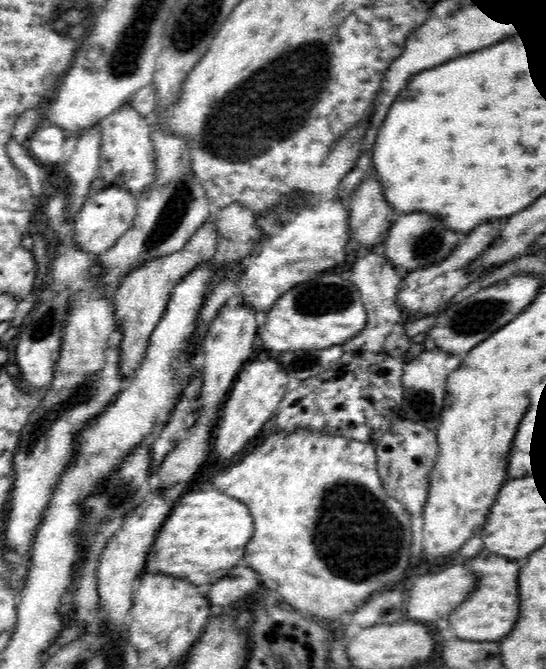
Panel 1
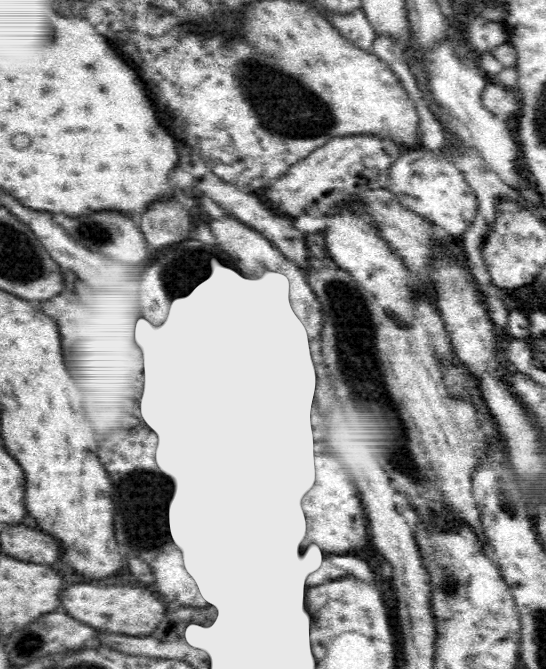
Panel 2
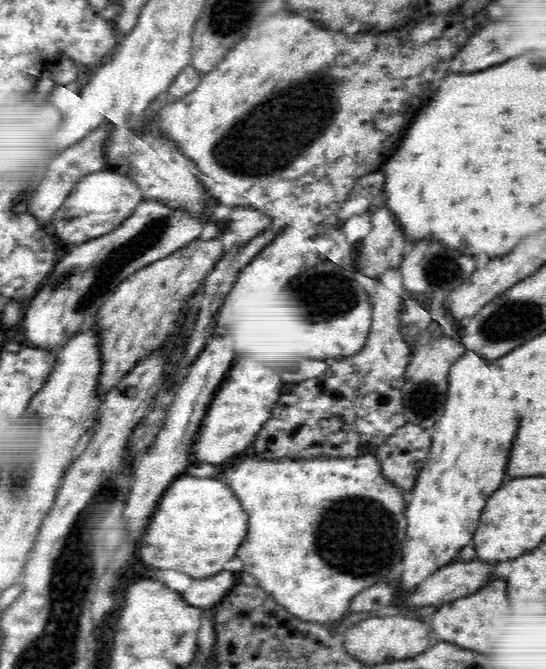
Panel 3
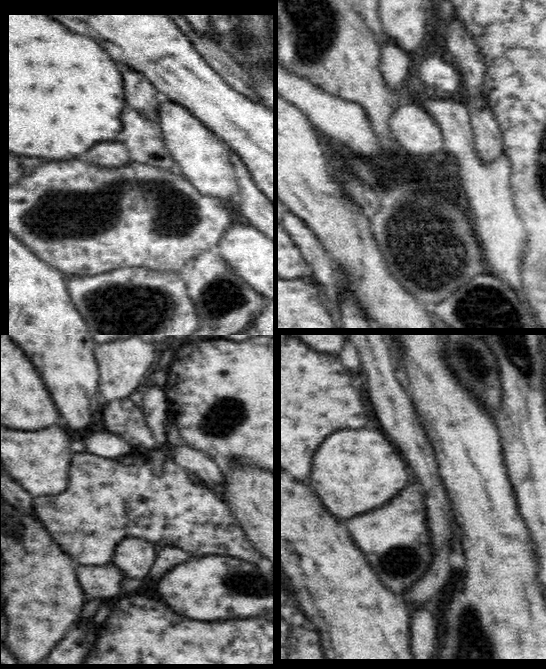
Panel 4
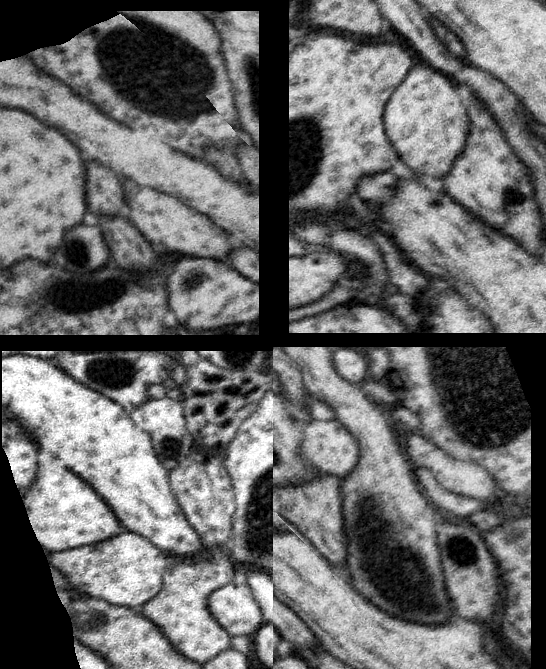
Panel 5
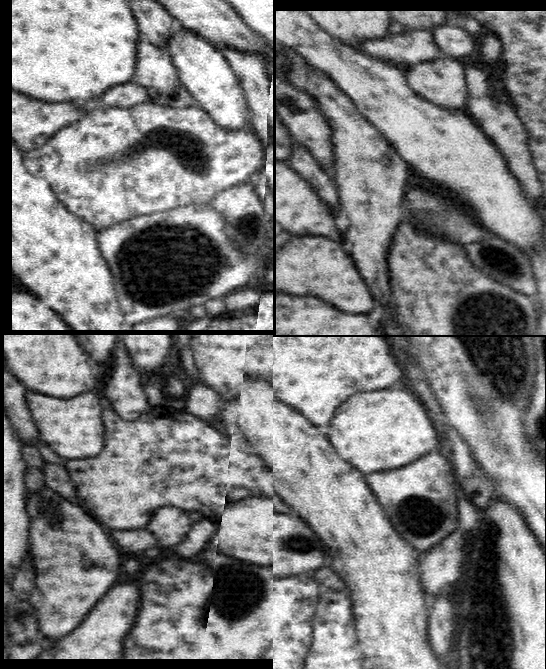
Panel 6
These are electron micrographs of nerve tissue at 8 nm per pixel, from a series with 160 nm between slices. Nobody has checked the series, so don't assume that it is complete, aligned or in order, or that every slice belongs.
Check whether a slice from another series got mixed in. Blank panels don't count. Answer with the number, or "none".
none

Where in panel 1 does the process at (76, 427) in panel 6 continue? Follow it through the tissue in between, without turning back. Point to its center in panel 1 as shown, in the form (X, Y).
(528, 509)

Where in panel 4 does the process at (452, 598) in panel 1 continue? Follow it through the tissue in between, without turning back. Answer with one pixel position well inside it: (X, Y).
(135, 557)

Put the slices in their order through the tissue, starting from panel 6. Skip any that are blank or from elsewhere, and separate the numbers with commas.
6, 4, 5, 1, 3, 2

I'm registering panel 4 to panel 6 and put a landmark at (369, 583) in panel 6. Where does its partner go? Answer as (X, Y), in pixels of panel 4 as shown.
(353, 620)

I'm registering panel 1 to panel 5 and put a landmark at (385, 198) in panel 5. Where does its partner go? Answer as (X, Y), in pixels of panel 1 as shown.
(258, 581)

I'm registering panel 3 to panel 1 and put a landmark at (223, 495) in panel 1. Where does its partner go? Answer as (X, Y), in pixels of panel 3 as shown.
(207, 482)

